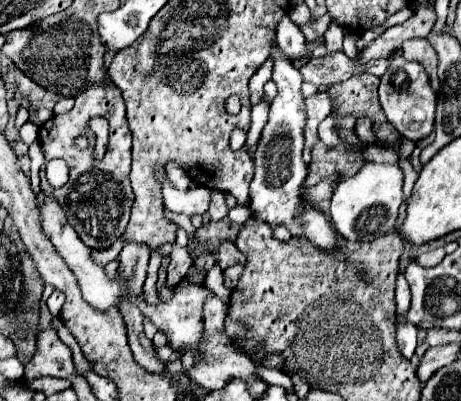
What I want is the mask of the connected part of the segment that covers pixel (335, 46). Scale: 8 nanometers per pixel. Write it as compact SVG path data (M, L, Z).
M331 21L329 28L324 34L325 45L328 52L342 51L342 40L344 38L344 28L335 21Z

